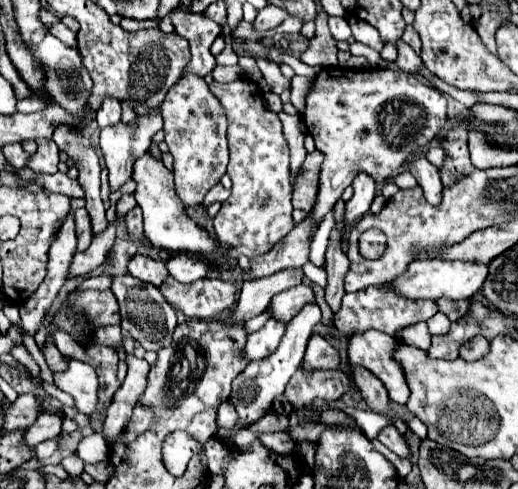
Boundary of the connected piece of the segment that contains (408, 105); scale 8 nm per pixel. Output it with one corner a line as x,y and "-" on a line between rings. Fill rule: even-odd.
324,69
306,95
304,123
324,153
318,203
310,217
320,223
352,179
364,171
376,183
388,181
420,153
446,125
446,97
408,73
390,69

